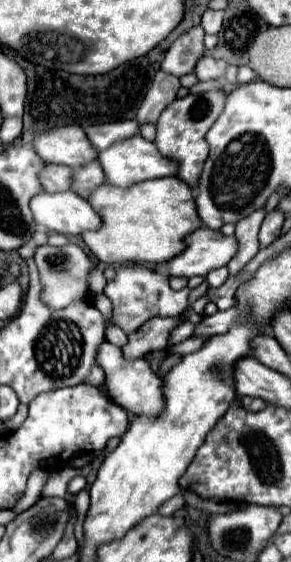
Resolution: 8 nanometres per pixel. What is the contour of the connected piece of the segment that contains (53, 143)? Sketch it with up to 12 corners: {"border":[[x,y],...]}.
{"border":[[75,123],[37,133],[43,161],[73,169],[97,159]]}

